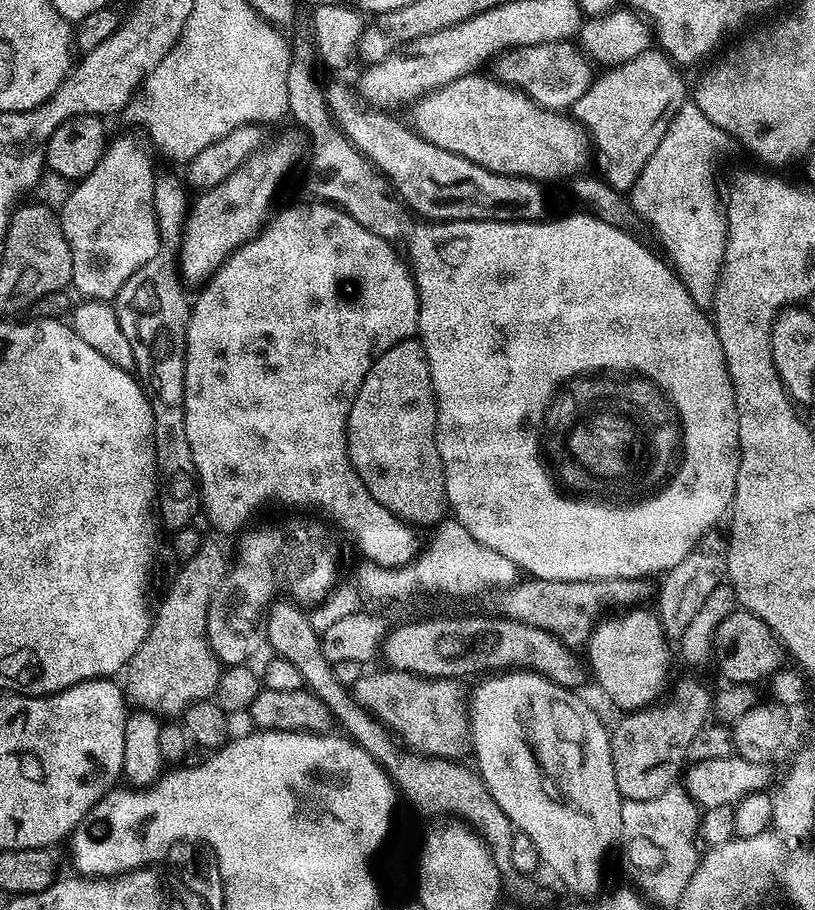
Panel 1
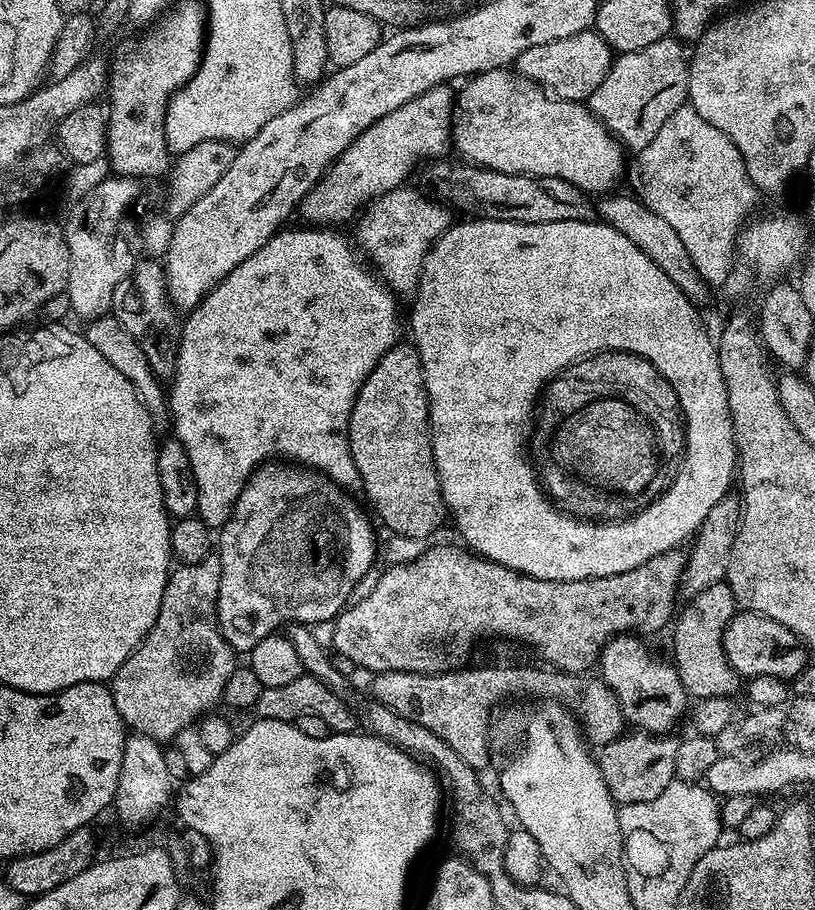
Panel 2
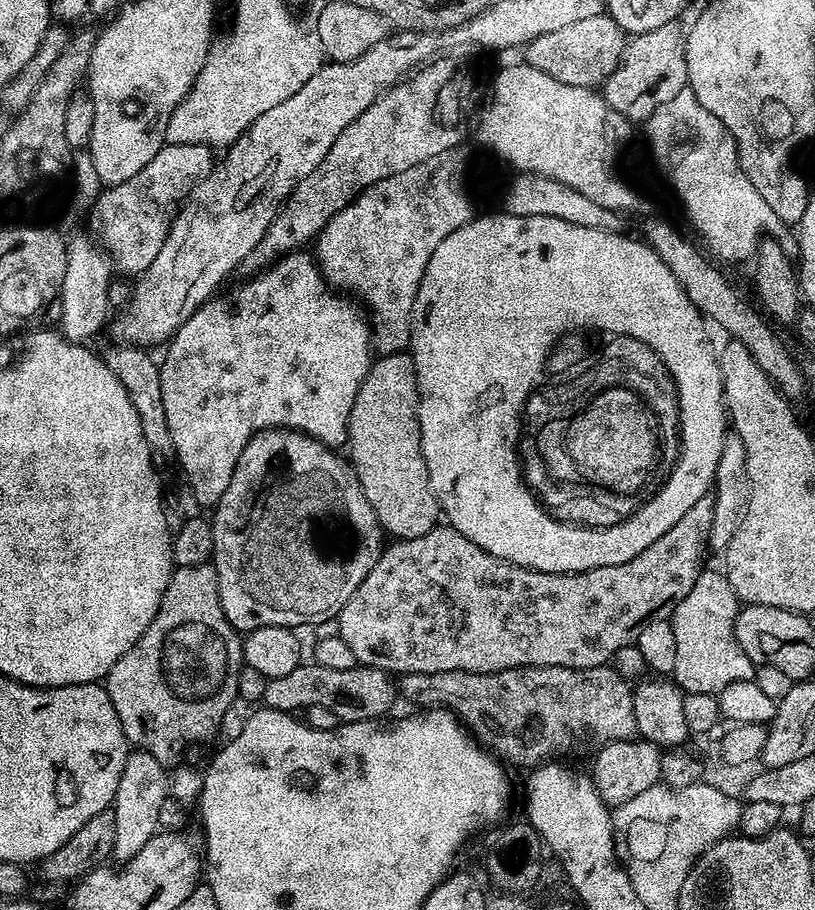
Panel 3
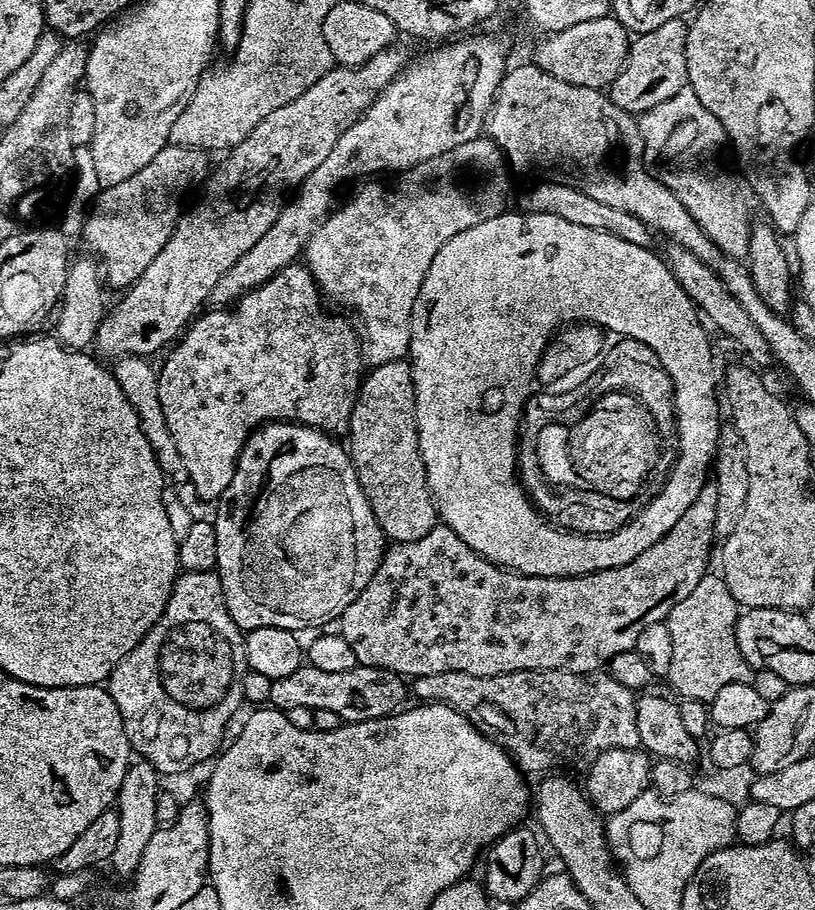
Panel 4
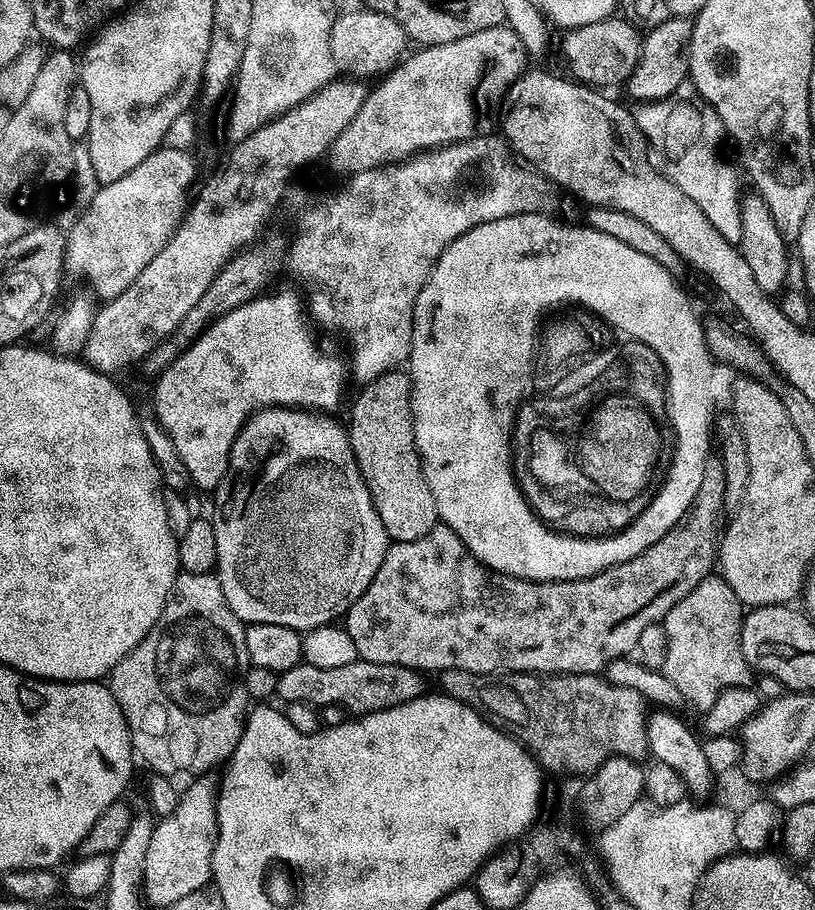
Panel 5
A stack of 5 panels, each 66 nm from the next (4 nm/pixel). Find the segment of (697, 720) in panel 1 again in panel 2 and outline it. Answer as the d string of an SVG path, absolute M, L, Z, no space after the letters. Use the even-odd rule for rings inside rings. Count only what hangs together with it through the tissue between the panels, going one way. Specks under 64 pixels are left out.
M628 730L620 735L617 740L603 745L598 752L598 763L600 773L610 790L612 799L617 805L623 806L627 803L637 804L638 802L650 802L650 798L658 798L666 786L670 786L676 779L674 770L674 754L678 754L680 740L668 734L649 734L643 730Z

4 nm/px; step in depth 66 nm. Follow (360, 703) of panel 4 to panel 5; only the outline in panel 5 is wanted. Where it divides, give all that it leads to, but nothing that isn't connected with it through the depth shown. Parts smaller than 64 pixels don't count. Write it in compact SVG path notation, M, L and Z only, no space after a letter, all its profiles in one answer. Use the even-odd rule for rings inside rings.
M356 659L346 666L334 666L331 670L322 670L322 666L310 666L303 662L296 664L290 670L279 673L276 682L276 696L284 699L288 704L338 704L353 717L365 716L367 712L377 712L398 706L402 702L410 702L414 698L425 695L429 691L429 677L410 666L394 666L382 662L366 662Z

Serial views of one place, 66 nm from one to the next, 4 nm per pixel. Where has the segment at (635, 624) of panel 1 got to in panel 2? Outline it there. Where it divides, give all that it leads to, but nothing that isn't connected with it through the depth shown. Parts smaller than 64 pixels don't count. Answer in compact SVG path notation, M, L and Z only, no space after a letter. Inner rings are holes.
M636 634L616 636L600 652L599 675L618 698L625 721L649 734L668 734L685 712L690 697L676 673L675 663L659 660Z

